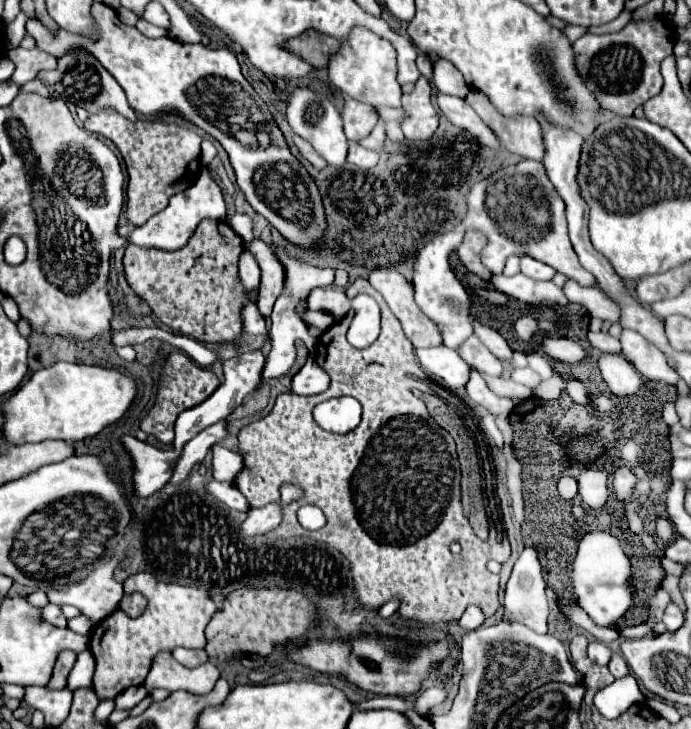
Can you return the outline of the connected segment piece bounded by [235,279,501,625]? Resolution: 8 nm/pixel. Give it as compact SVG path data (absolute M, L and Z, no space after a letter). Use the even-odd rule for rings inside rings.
M357 279L357 281L353 281L353 283L345 289L345 295L347 295L349 299L353 299L353 297L359 295L359 293L371 295L373 299L377 299L377 303L379 303L379 307L381 307L381 333L379 333L377 341L371 343L371 345L365 347L365 349L355 349L355 347L351 347L351 345L347 343L345 333L347 333L349 323L351 323L351 319L353 319L353 309L351 309L341 321L337 321L337 325L333 325L333 327L329 327L327 331L321 333L319 341L321 341L323 345L319 345L319 341L317 341L317 345L315 345L315 357L323 357L321 367L323 367L325 373L331 377L329 389L327 389L325 393L313 395L313 397L301 397L301 395L295 395L295 393L283 393L283 395L279 395L275 407L273 407L273 411L271 411L269 415L265 415L265 417L259 419L259 421L253 421L251 425L247 425L245 429L239 431L239 453L241 453L241 457L243 457L243 467L241 467L241 471L237 473L237 477L235 477L235 487L241 489L241 493L243 493L247 499L249 509L253 509L253 507L266 506L267 503L279 502L279 490L281 483L285 483L285 481L287 481L287 483L295 483L295 485L301 485L301 487L305 489L303 499L297 501L297 503L283 505L283 520L275 529L271 529L267 535L279 537L279 539L311 537L311 539L315 539L315 541L319 541L319 543L325 543L327 547L337 549L337 551L349 561L349 569L351 569L351 575L353 575L355 595L357 595L359 605L363 605L365 609L379 609L383 603L387 603L387 601L391 601L391 599L399 599L401 603L399 603L397 613L399 613L399 619L401 619L401 621L407 621L407 623L413 623L413 625L433 625L433 623L453 623L453 621L457 621L457 619L461 617L461 613L465 611L467 605L479 605L479 609L481 609L481 611L485 613L485 617L489 619L489 617L501 607L501 603L499 603L499 593L497 593L497 591L499 591L499 577L497 577L497 575L491 575L491 573L485 569L487 559L493 559L493 557L473 557L473 555L479 555L479 553L481 553L483 543L486 543L486 540L481 541L479 537L475 537L475 533L473 533L469 521L465 523L465 515L463 515L463 511L461 511L461 493L459 493L461 471L459 471L459 461L457 461L457 453L455 453L455 441L453 441L453 437L451 437L443 427L439 427L439 425L431 419L431 415L429 415L427 409L425 409L425 403L423 403L421 399L417 399L417 397L411 393L411 389L413 389L411 373L421 373L421 371L415 371L415 369L421 369L421 367L419 367L419 363L417 363L415 353L413 353L413 357L411 357L411 341L405 337L399 319L389 311L389 307L387 307L387 303L383 301L381 293L379 293L377 289L373 289L367 279ZM343 395L351 395L351 397L359 399L359 403L363 405L363 419L361 419L361 423L359 423L353 431L349 431L349 433L345 433L345 435L337 435L337 433L323 431L323 429L315 423L315 419L313 419L313 415L311 415L311 413L313 413L313 407L315 407L317 403L325 401L325 399L343 397ZM301 505L317 505L317 507L325 513L325 517L327 517L325 527L321 527L321 529L317 529L317 531L307 531L307 529L303 529L303 527L299 525L299 521L297 521L297 509L299 509ZM456 542L461 543L462 550L459 555L452 555L449 550L449 543L454 544Z

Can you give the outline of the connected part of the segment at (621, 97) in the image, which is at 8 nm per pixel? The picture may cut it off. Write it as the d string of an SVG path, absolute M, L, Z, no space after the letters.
M663 15L651 21L629 21L617 33L585 33L573 43L575 67L601 107L611 109L617 115L633 115L635 107L643 105L661 91L663 77L659 65L665 57L673 55L675 45L675 31L665 21L669 19Z

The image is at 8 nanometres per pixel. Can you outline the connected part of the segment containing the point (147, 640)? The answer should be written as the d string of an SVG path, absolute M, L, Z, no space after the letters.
M137 573L129 577L123 587L127 591L139 591L147 597L145 611L131 619L123 611L115 611L103 621L95 625L91 631L91 653L95 657L95 675L93 675L93 689L97 697L115 699L121 691L133 685L143 685L145 677L151 667L151 659L159 649L175 649L184 647L189 649L203 649L207 639L205 629L211 615L217 611L215 603L211 601L207 589L203 587L187 587L177 583L161 583L153 579L153 575Z

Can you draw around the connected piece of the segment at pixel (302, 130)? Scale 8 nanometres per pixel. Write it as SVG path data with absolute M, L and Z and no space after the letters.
M295 87L289 101L287 101L287 121L291 129L305 137L315 151L329 163L329 165L343 165L347 157L347 137L343 133L343 119L335 105L327 99L325 93L313 91L309 87Z

